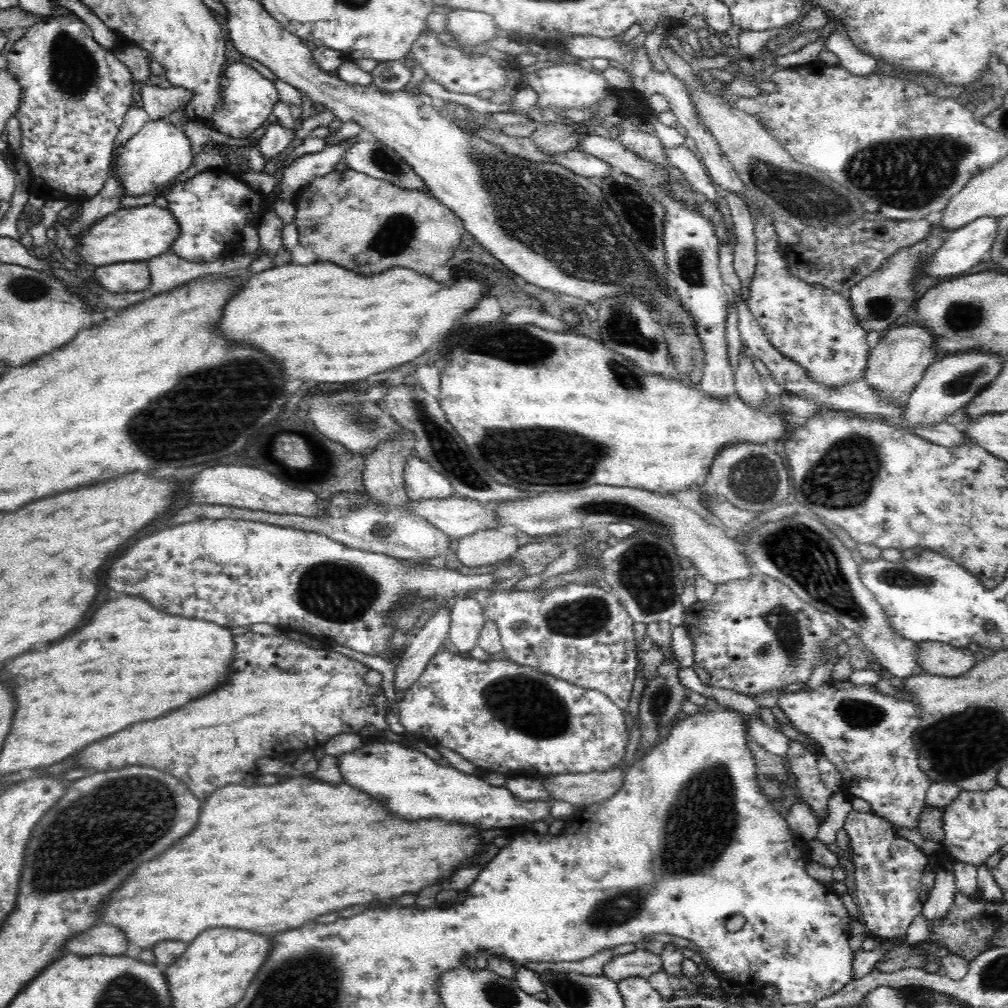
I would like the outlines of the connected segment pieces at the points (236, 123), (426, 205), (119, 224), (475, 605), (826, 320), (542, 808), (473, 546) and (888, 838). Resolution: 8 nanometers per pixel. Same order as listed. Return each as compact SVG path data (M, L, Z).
M242 62L230 64L220 78L219 89L222 95L221 105L206 118L196 118L198 122L234 138L246 139L256 128L269 123L272 119L272 108L280 101L280 95L272 80L264 78L260 72Z
M350 168L316 177L303 188L295 205L294 223L299 232L299 243L308 246L322 262L336 262L364 276L392 266L406 266L430 276L434 266L446 264L452 258L465 231L462 219L430 192L400 188Z
M155 203L139 207L128 207L112 212L104 220L92 224L80 238L74 238L74 248L82 260L97 267L128 261L149 261L170 250L174 240L180 236L180 225L172 211Z
M454 596L449 605L452 622L448 644L456 646L458 653L470 652L487 622L482 604L472 597Z
M760 204L759 208L761 208L761 213L755 216L755 227L754 234L756 237L756 270L754 270L754 277L752 278L752 283L750 283L750 296L748 296L748 300L746 300L747 307L751 312L751 315L760 323L762 330L766 337L768 337L768 341L772 343L772 346L780 353L784 354L784 356L788 357L788 359L792 359L795 363L800 364L800 367L804 367L806 371L808 371L808 375L810 375L810 379L816 383L820 383L822 385L828 385L828 387L838 386L844 383L851 383L855 380L864 379L865 368L867 365L868 355L869 355L869 347L866 343L866 337L869 332L865 331L865 328L860 326L859 320L856 320L854 312L852 310L849 296L844 296L839 292L834 292L833 290L829 290L829 288L824 288L823 286L818 286L817 284L808 284L802 279L798 279L798 277L792 277L792 266L789 264L787 260L784 260L785 255L778 252L778 246L780 246L780 241L778 241L778 235L776 235L776 229L774 229L775 214L772 212L772 209L766 207L766 205Z
M374 738L372 744L364 744L356 751L350 752L349 754L344 754L342 756L338 756L337 762L338 767L341 772L342 778L348 782L348 784L352 784L352 786L356 786L356 788L362 788L362 790L366 790L368 794L372 794L372 796L376 796L376 798L380 798L380 802L384 804L384 806L388 806L388 810L390 812L394 812L394 814L400 814L402 818L406 818L406 820L418 820L418 818L442 818L442 820L456 820L456 822L462 822L462 824L476 824L476 826L480 826L480 828L496 828L496 826L500 826L503 829L510 829L517 825L518 823L523 823L525 821L528 822L536 822L537 820L543 820L549 816L550 806L553 804L553 800L538 800L534 799L531 801L524 801L516 796L514 796L506 787L493 786L489 783L486 783L481 777L481 775L474 774L468 775L467 773L460 772L455 768L450 766L440 766L432 758L429 758L425 753L418 751L417 748L409 748L404 747L399 742L389 742L384 740L384 742L380 742Z
M493 529L459 538L455 554L464 566L476 568L507 560L519 550L519 546L514 535Z
M852 809L843 828L847 831L853 852L855 893L864 925L872 935L885 940L899 939L922 913L934 886L936 862L928 862L922 849L897 835L892 823L874 812L862 813Z

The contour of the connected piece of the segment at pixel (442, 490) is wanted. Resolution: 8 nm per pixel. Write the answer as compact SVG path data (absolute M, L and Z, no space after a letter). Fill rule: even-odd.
M415 453L408 456L403 477L404 488L412 501L446 499L456 494L448 478L418 458Z

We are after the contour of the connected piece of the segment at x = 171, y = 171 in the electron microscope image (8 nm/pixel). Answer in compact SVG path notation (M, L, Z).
M163 119L148 121L124 146L116 147L116 158L111 161L111 170L125 196L156 194L194 162L190 140L183 129Z

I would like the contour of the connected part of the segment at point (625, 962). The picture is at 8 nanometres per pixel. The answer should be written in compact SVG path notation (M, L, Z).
M638 949L630 954L615 956L604 965L604 975L616 982L622 983L626 978L648 979L652 974L663 970L661 955L647 949Z

